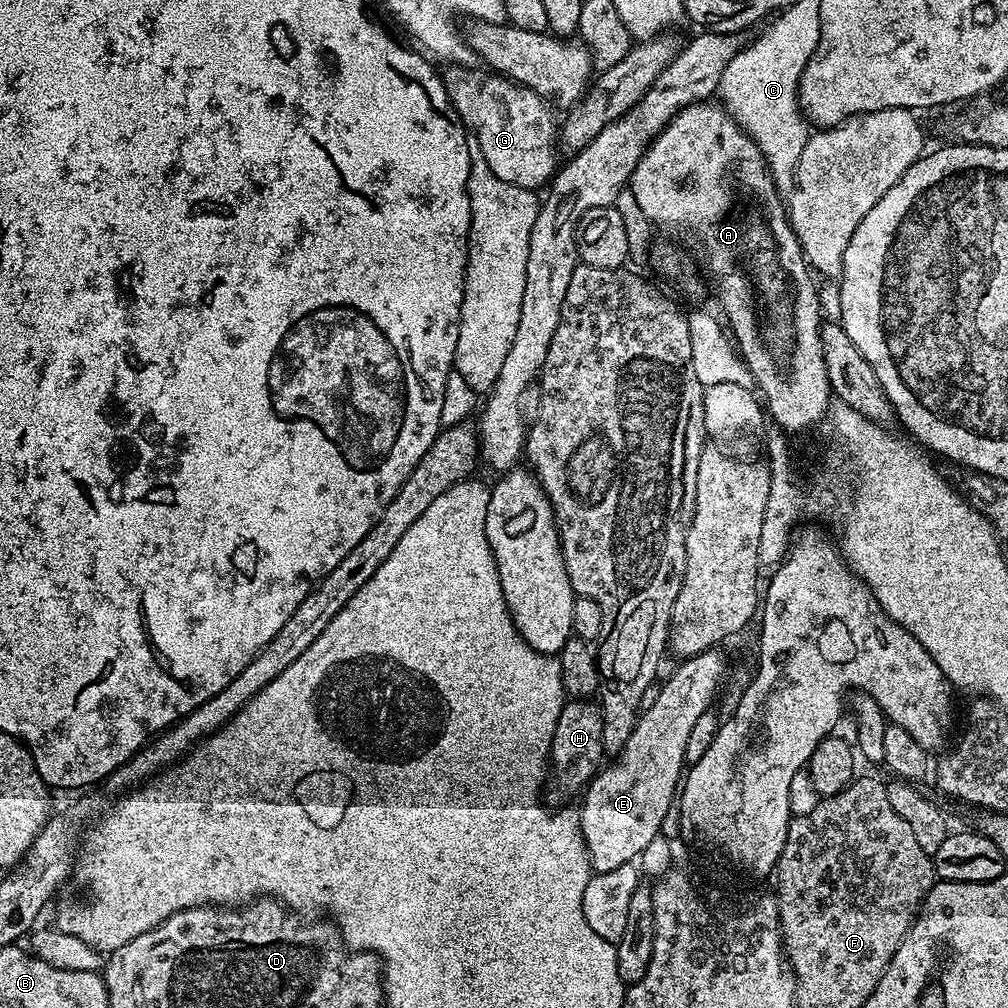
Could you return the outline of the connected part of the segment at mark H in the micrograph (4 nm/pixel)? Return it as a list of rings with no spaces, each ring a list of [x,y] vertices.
[[[569,699],[554,726],[552,754],[550,757],[550,776],[556,779],[552,784],[552,796],[560,802],[568,802],[572,795],[583,793],[586,785],[596,777],[606,760],[602,742],[602,710],[599,703],[591,699]]]

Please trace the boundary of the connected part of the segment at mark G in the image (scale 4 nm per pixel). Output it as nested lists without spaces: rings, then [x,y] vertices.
[[[456,66],[445,68],[448,69],[443,69],[442,79],[448,100],[465,129],[478,142],[486,166],[490,166],[502,182],[543,189],[558,171],[558,124],[552,121],[553,109],[544,97],[499,74],[471,76],[468,70]]]

